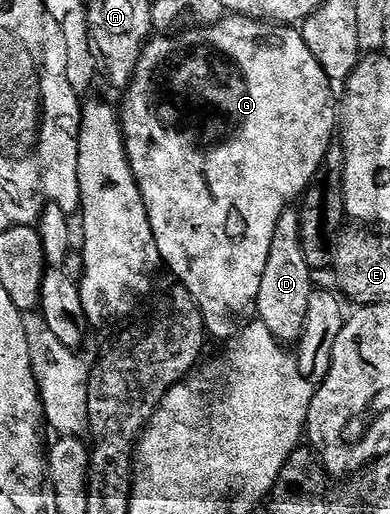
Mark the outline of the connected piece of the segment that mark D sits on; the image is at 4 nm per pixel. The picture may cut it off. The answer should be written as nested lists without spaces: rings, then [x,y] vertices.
[[[285,209],[278,217],[278,225],[274,225],[274,237],[270,237],[270,253],[266,253],[266,269],[262,269],[262,282],[258,285],[258,297],[256,298],[256,314],[255,318],[262,321],[262,325],[266,325],[266,329],[270,329],[270,333],[274,333],[274,337],[279,339],[285,345],[295,344],[296,340],[300,338],[302,333],[302,325],[306,321],[306,305],[310,301],[310,293],[314,290],[314,283],[312,283],[312,275],[314,275],[313,268],[306,265],[306,257],[302,257],[302,245],[298,237],[298,217],[299,210]]]

